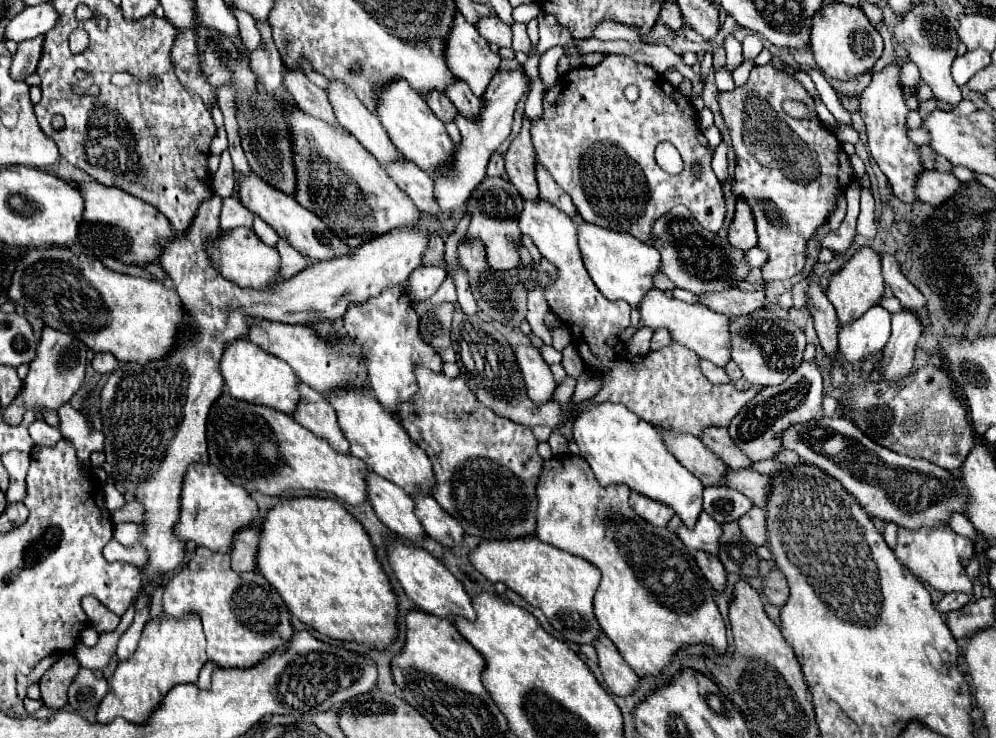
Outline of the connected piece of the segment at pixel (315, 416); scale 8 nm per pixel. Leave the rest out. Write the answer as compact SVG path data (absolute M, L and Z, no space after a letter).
M300 384L298 388L300 388L304 400L298 404L298 410L296 410L296 414L292 414L292 418L298 420L312 434L328 440L336 452L348 454L350 444L338 426L336 410L328 404L328 398L320 392L312 390L306 384Z

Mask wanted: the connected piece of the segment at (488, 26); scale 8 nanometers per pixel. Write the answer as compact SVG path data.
M496 16L482 18L476 24L476 28L488 42L492 42L500 48L512 48L512 28L510 28L510 24L504 24L500 18L496 18Z

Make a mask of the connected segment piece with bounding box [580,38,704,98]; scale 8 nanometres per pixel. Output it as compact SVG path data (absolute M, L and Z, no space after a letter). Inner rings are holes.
M588 38L582 42L582 52L602 52L602 54L624 54L634 58L636 62L646 62L656 72L664 74L670 66L676 67L692 84L694 98L701 96L704 84L691 67L685 65L678 54L674 54L666 44L646 44L646 42L628 42L628 40L614 40L614 42L600 42L596 38Z

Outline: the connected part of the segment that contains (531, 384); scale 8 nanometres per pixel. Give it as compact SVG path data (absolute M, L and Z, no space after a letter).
M516 346L514 348L516 358L518 358L518 366L522 370L522 376L526 380L526 390L528 396L538 402L550 402L554 390L558 388L558 382L554 380L548 364L544 362L544 358L540 356L538 348L534 346Z

